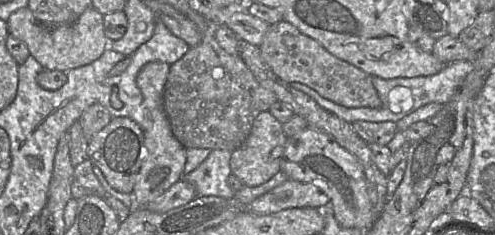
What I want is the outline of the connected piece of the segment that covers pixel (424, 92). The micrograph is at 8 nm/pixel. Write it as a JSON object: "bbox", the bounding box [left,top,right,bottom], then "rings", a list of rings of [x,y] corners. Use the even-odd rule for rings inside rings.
{"bbox":[288,60,473,124],"rings":[[[461,60],[446,65],[439,73],[430,76],[395,79],[384,79],[374,76],[372,77],[372,82],[382,101],[382,105],[379,108],[347,108],[320,96],[315,90],[302,83],[293,82],[288,84],[290,84],[294,89],[305,93],[322,108],[337,115],[339,118],[348,123],[353,124],[356,121],[398,122],[406,115],[429,103],[447,103],[458,91],[463,81],[473,68],[473,61]]]}

